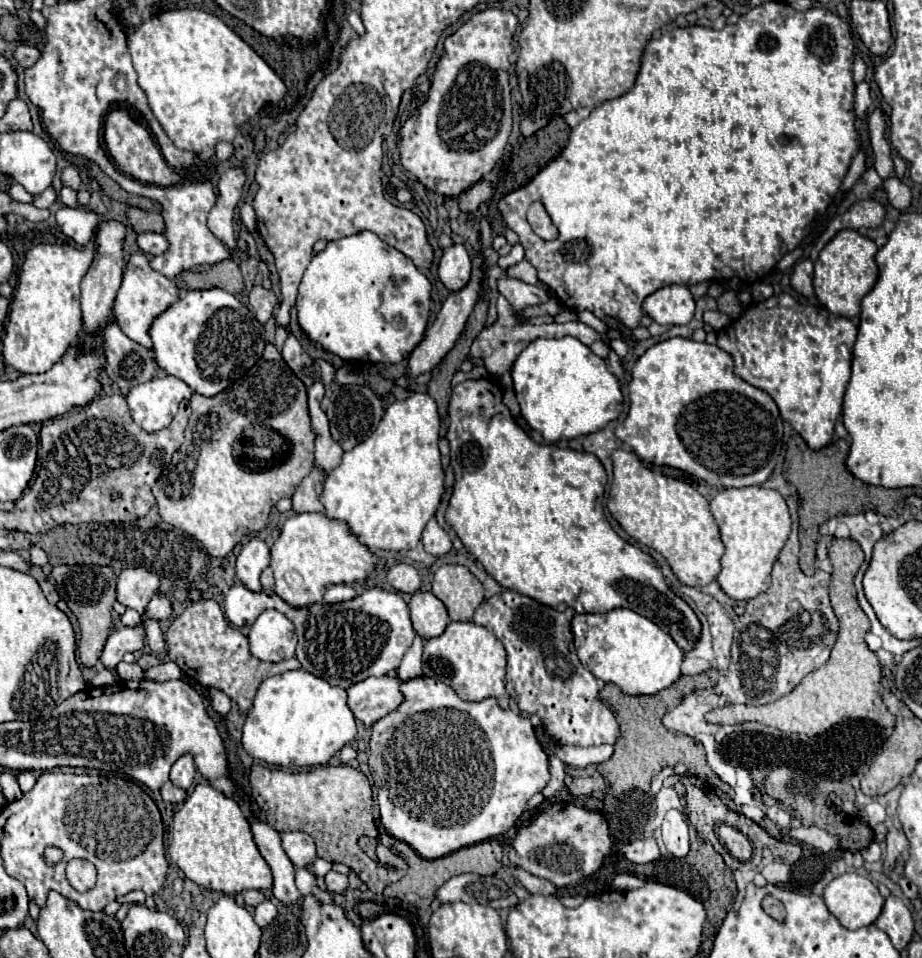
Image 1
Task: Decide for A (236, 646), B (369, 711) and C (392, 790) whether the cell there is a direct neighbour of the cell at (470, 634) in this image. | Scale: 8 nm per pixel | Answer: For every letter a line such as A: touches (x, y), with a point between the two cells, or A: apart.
A: apart
B: apart
C: touches (461, 697)

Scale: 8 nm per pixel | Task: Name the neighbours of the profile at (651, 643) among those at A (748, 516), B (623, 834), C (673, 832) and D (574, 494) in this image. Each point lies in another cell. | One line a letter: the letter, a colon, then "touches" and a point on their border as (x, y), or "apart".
A: apart
B: touches (628, 693)
C: apart
D: touches (641, 615)

